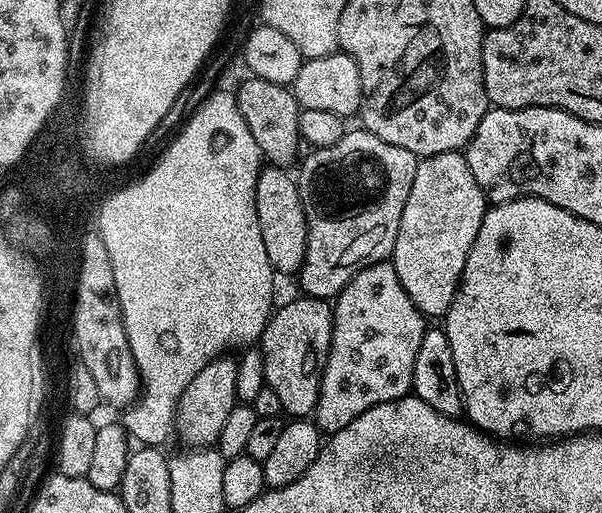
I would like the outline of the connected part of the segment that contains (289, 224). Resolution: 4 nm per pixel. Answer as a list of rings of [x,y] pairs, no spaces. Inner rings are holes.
[[[262,167],[255,186],[257,229],[263,234],[265,258],[271,262],[274,273],[300,273],[307,254],[307,218],[294,173],[289,168]]]

